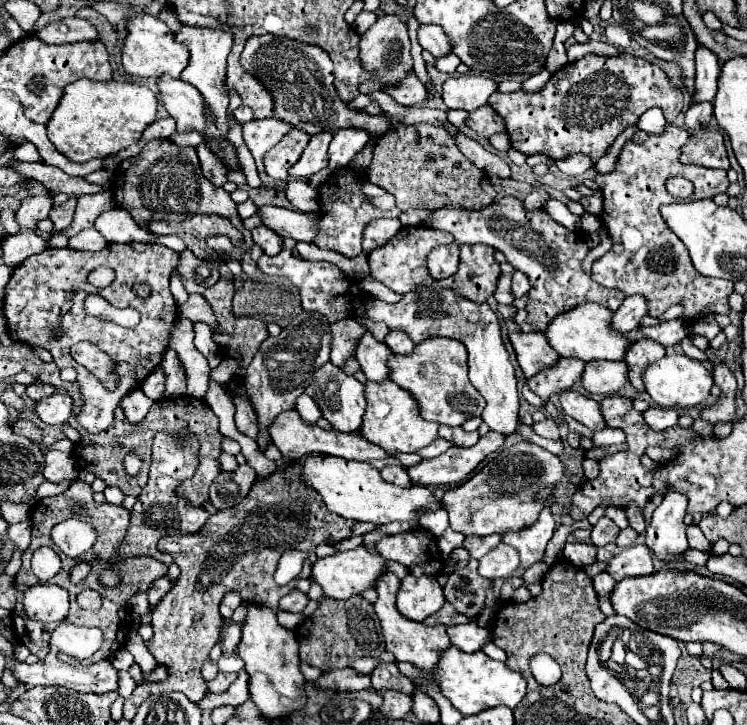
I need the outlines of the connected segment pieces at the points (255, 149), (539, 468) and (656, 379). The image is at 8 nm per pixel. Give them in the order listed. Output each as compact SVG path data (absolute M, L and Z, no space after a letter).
M277 117L261 119L261 121L249 121L243 125L243 139L255 157L258 175L266 189L286 184L286 181L275 181L266 174L263 157L265 151L269 151L275 143L279 143L289 133L289 129L291 129L291 125L277 119Z
M523 441L513 447L507 447L493 461L489 461L477 475L473 475L465 483L449 487L445 491L443 505L449 513L449 525L453 531L459 531L463 535L479 535L479 537L485 537L491 533L501 533L501 531L519 531L523 527L529 527L537 519L541 509L545 505L551 505L551 501L553 501L553 497L549 497L547 503L533 501L533 497L545 487L555 487L563 479L563 475L565 475L565 465L561 463L561 459L557 455L541 449L539 445Z
M669 353L663 359L653 361L647 365L647 369L641 375L645 383L647 395L661 407L669 409L691 409L707 401L711 387L713 387L713 377L711 373L701 365L701 361L691 359L683 353Z

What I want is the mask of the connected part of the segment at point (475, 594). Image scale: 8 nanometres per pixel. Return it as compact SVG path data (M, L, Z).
M471 559L465 569L459 569L453 575L449 575L443 593L447 603L451 603L459 613L473 621L483 609L487 587L489 579L477 573L477 561Z

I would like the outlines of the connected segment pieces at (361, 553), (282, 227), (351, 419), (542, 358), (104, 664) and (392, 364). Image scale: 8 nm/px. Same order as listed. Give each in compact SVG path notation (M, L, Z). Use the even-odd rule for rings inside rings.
M357 547L353 551L333 553L329 557L317 559L311 569L311 581L321 585L325 597L349 599L351 595L357 595L363 589L373 587L373 583L377 581L377 575L381 575L381 573L385 573L385 559L379 553L375 553L375 555L369 553L365 547Z
M273 205L259 207L257 215L261 217L263 225L275 231L281 237L291 237L295 241L313 241L313 235L317 233L317 223L321 215L305 215L299 211L289 211Z
M325 363L313 373L313 383L305 389L305 393L319 405L321 417L329 421L333 431L339 433L355 433L361 427L363 413L365 413L365 395L363 395L363 385L353 379L351 375L345 375L341 367L335 367L333 363Z
M509 333L509 341L515 349L517 363L523 369L523 375L529 379L537 371L557 363L559 355L549 347L543 333Z
M49 653L45 659L37 661L35 665L27 665L27 663L19 663L15 661L11 665L11 673L15 675L17 681L25 683L27 687L37 687L37 685L61 685L79 693L107 693L117 689L117 669L113 669L113 665L105 659L101 663L93 663L89 667L85 665L71 665L71 663L63 663L59 661L53 653Z
M445 337L425 339L415 345L411 355L391 355L387 359L389 379L401 389L409 391L419 405L419 415L425 421L457 427L469 417L479 417L485 401L467 377L467 351L463 343Z

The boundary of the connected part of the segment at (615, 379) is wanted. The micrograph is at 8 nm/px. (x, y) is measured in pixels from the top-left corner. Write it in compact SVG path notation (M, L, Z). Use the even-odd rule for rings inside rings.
M623 361L588 362L585 363L585 371L581 375L581 385L589 393L613 395L627 383L625 371L627 371L627 367Z

